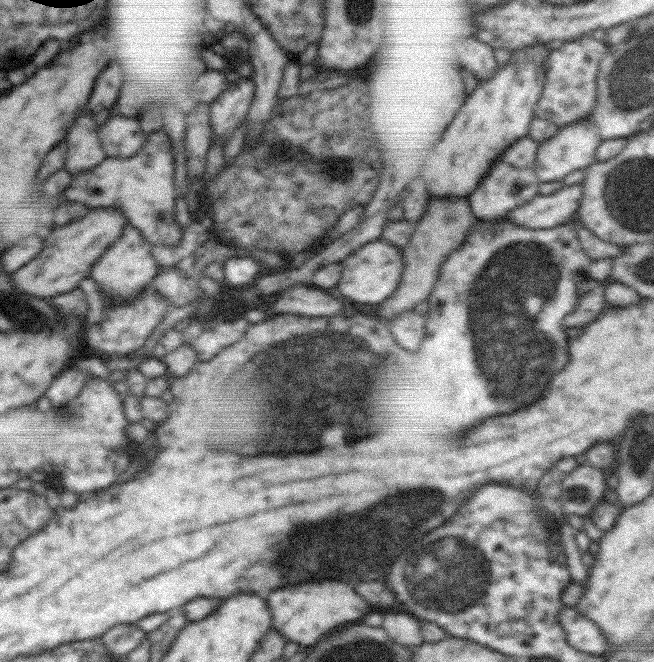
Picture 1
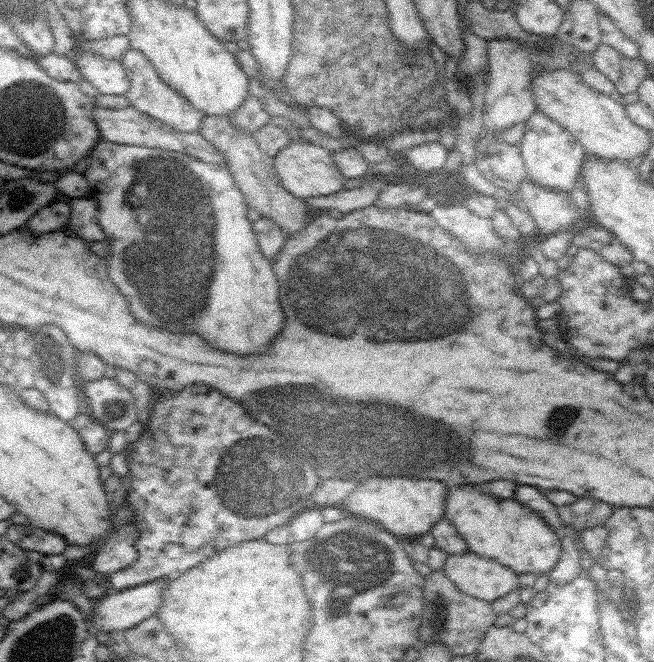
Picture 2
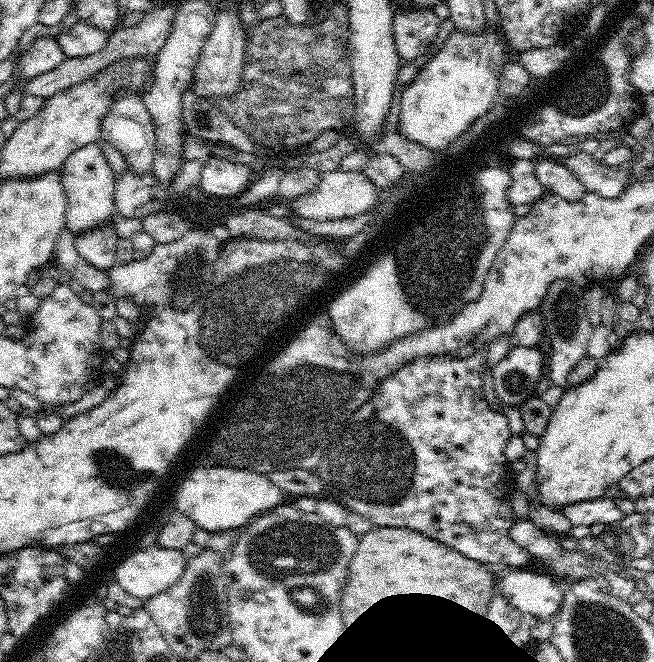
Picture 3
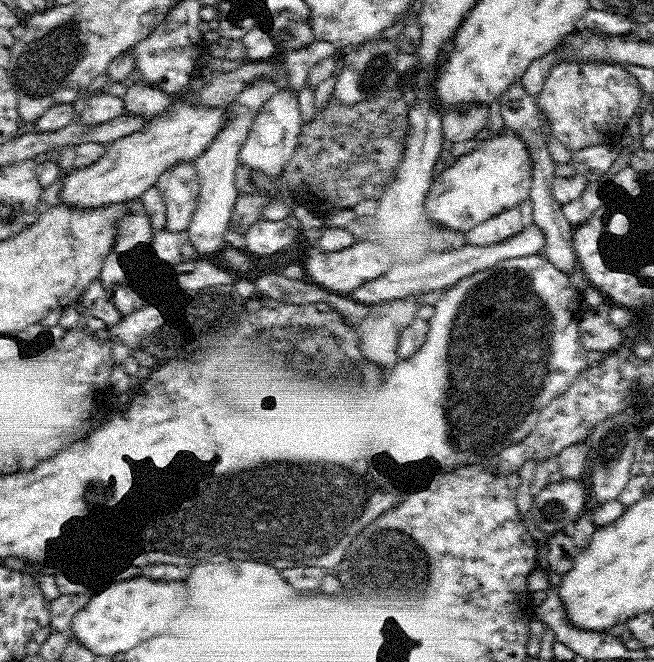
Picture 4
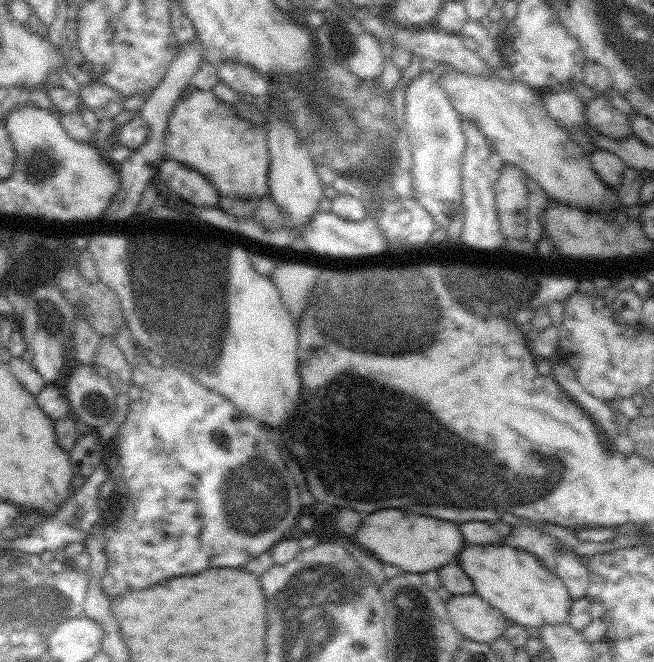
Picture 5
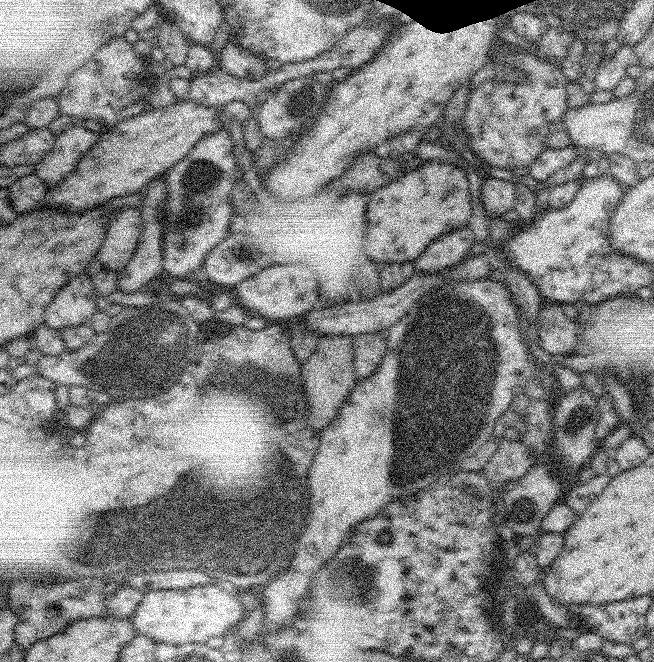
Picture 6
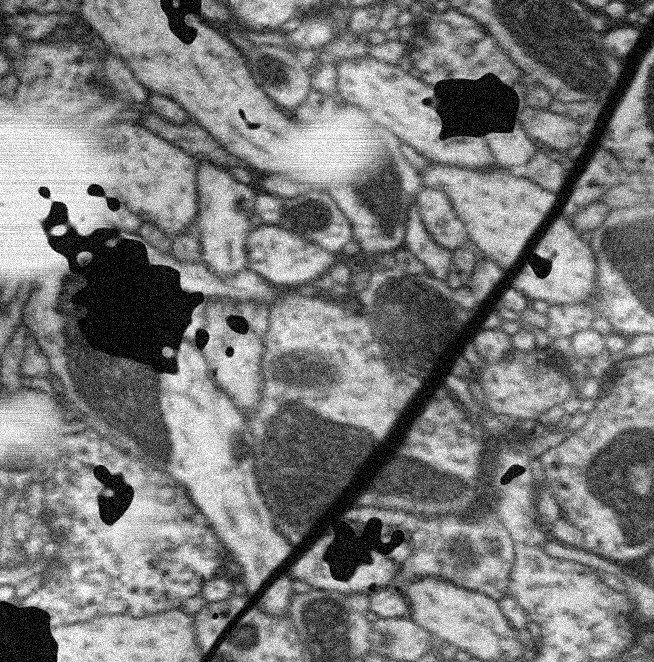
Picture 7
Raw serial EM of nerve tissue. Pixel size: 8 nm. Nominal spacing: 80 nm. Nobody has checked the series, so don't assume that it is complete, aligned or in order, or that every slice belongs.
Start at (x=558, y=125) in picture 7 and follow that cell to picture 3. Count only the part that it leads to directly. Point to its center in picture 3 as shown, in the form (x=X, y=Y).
(x=44, y=55)

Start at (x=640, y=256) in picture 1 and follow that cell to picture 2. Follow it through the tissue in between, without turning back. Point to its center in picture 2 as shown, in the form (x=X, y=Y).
(x=22, y=199)

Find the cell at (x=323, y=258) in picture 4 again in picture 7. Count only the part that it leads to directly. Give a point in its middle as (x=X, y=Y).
(x=281, y=258)

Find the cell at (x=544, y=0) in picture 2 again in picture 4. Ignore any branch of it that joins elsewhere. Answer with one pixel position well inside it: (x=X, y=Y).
(x=145, y=100)

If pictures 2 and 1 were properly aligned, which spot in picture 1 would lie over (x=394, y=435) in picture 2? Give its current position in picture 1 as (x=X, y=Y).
(x=306, y=549)

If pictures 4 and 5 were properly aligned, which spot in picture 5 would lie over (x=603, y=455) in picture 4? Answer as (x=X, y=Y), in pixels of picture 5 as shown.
(x=59, y=338)

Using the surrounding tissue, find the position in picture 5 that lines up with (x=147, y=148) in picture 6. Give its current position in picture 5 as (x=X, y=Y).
(x=494, y=116)

